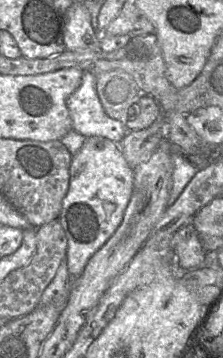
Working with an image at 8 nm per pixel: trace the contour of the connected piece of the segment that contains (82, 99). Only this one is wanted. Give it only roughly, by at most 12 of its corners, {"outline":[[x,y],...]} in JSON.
{"outline":[[84,71],[66,105],[73,130],[120,143],[124,122],[105,113]]}

